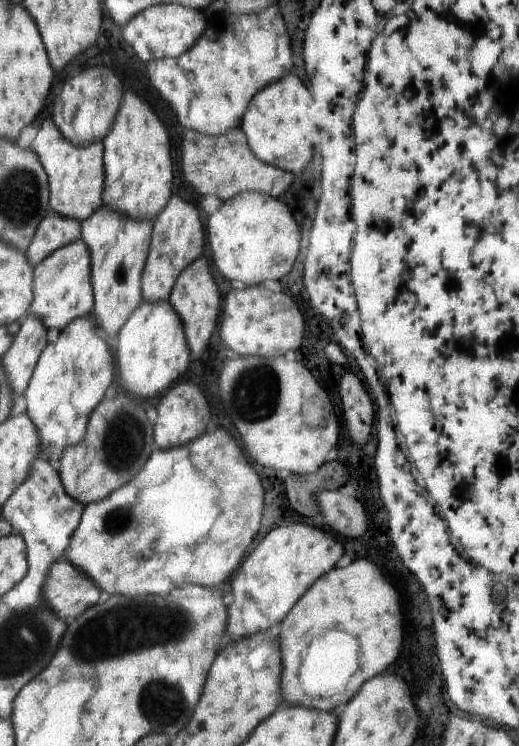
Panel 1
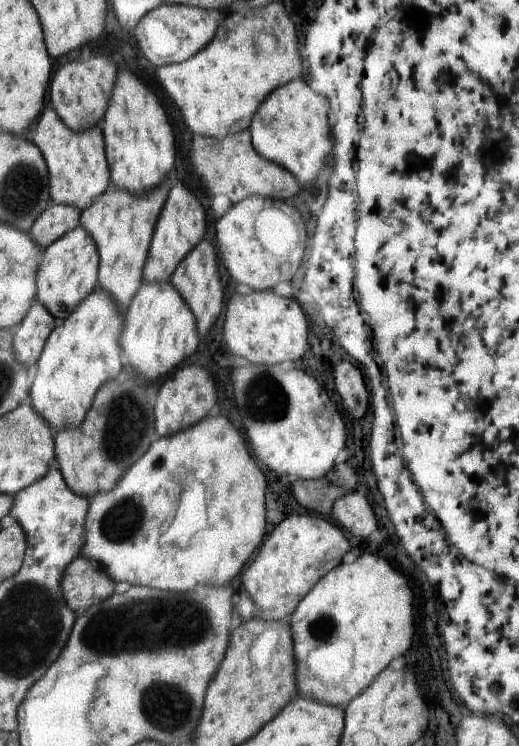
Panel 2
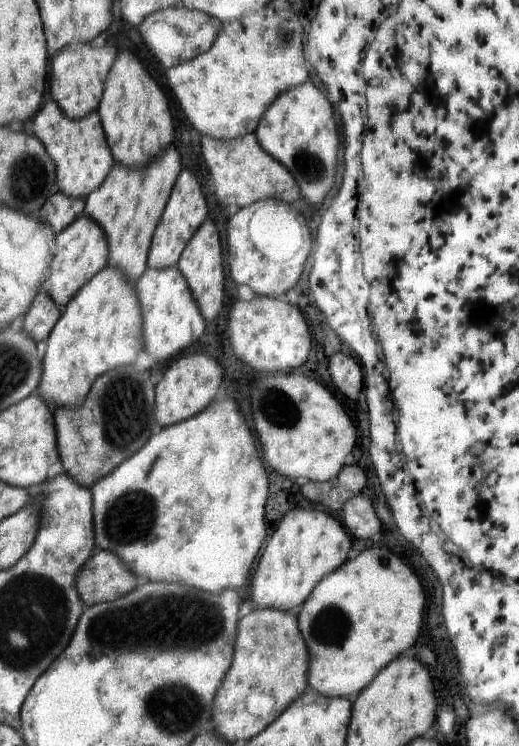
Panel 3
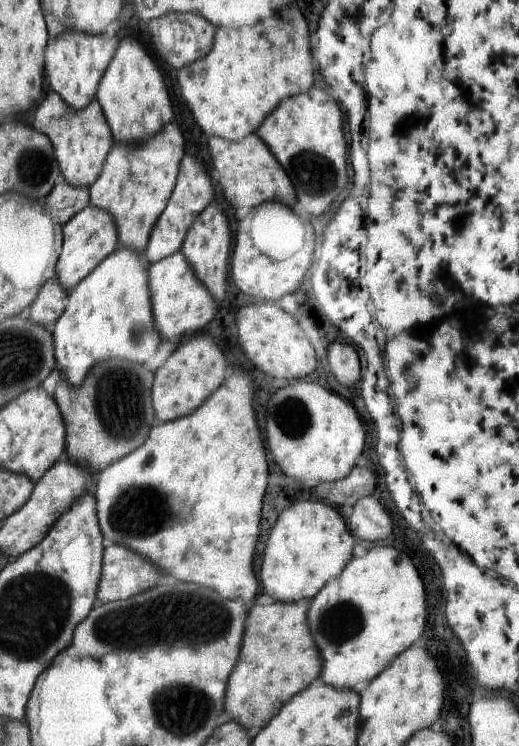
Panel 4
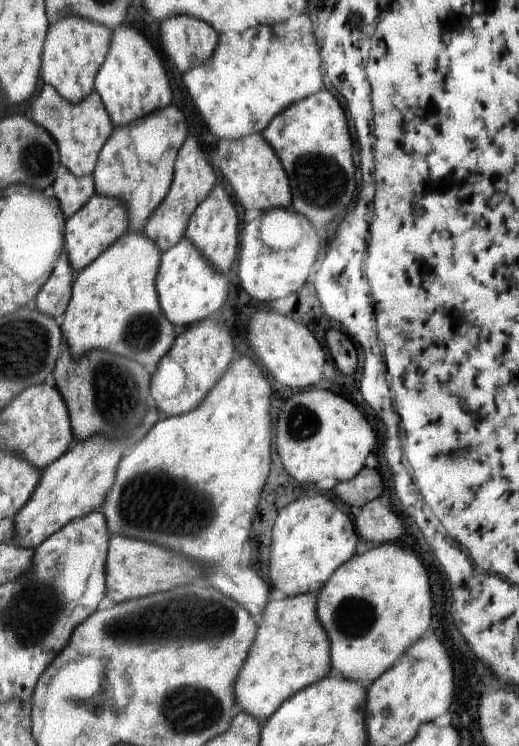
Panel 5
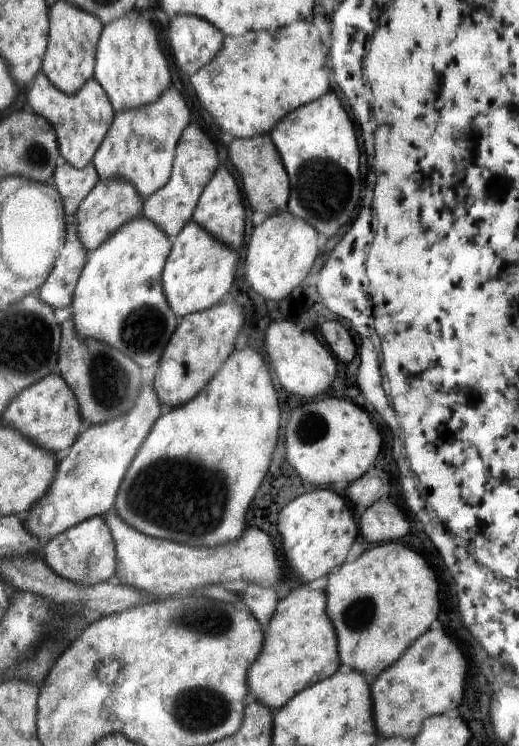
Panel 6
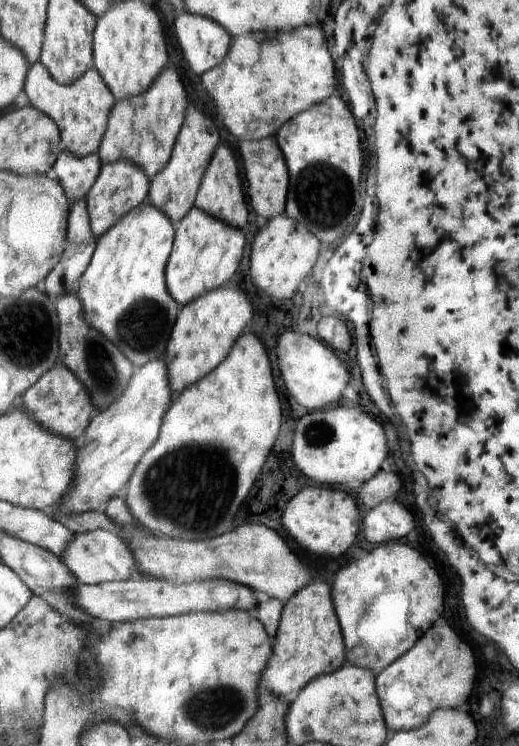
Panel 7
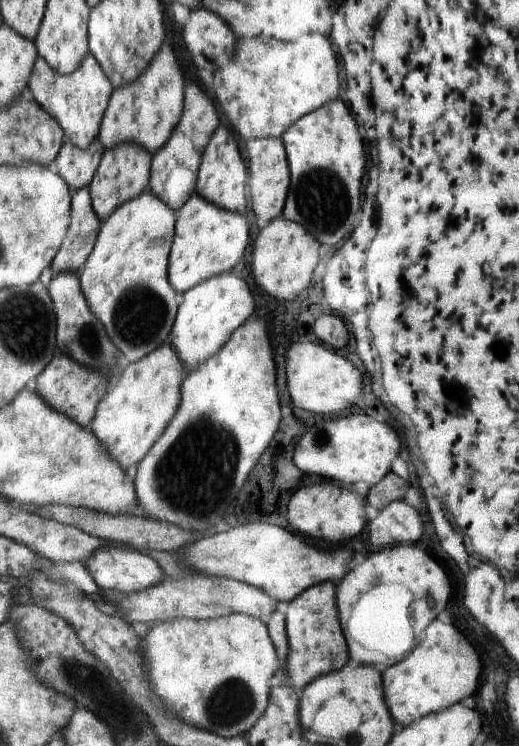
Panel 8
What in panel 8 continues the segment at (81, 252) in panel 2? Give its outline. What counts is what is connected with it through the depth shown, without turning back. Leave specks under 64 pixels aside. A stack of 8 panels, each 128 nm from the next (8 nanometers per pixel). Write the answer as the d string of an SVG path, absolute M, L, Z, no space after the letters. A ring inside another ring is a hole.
M126 142L104 150L91 184L87 187L99 220L104 221L119 205L138 197L149 187L150 176L151 154L142 146Z

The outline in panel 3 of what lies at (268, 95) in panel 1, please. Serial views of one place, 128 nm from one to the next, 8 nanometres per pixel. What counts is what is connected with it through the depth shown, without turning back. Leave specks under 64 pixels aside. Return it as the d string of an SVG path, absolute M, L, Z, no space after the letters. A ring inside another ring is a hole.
M307 80L275 98L270 108L264 112L254 133L262 150L292 174L302 190L302 196L310 204L318 204L326 198L334 186L340 136L330 102L312 82Z

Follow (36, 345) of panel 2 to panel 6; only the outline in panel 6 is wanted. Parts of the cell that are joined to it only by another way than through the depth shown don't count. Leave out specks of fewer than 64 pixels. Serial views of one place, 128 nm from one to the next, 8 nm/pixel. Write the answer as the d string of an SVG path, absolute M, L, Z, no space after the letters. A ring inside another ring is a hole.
M75 216L67 219L66 242L58 251L50 274L40 287L40 300L50 308L70 308L76 282L84 268L87 254L76 232Z

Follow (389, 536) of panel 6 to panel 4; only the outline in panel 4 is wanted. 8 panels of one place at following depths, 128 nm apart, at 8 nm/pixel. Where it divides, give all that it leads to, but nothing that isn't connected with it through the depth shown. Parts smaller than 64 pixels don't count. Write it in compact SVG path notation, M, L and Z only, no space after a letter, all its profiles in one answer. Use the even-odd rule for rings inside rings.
M368 496L360 498L346 512L348 528L353 535L368 542L380 542L392 534L392 518L377 499Z

